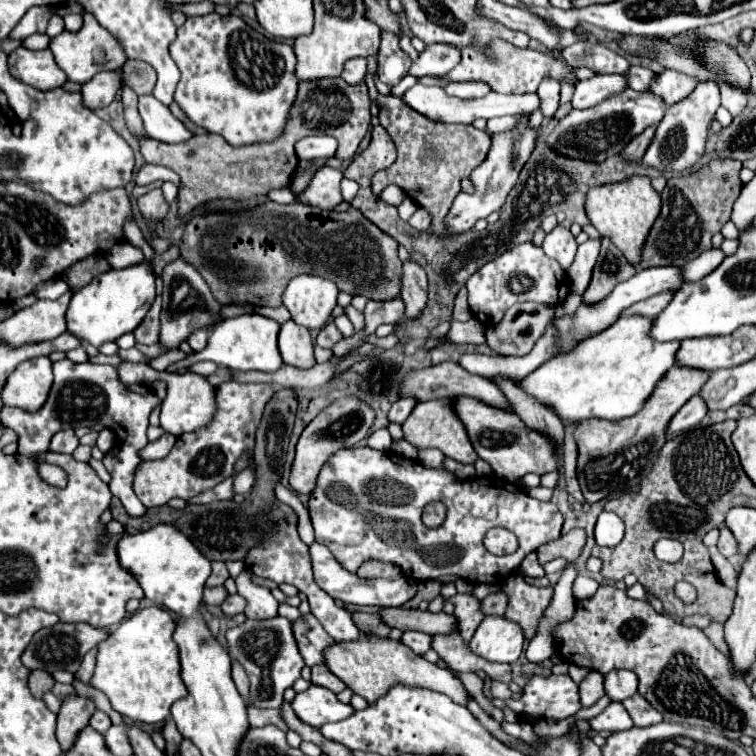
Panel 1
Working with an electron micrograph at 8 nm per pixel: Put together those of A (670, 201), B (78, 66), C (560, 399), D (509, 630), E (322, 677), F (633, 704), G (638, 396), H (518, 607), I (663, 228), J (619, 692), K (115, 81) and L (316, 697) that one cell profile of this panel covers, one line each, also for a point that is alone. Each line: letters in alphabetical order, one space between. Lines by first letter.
A I
B
C G
D
E
F
H
J
K
L

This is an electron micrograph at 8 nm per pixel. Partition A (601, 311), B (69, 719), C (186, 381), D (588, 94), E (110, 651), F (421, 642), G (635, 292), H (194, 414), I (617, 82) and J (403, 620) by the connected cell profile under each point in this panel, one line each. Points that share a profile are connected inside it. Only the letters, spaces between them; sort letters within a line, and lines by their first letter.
A G
B
C H
D I
E
F
J

